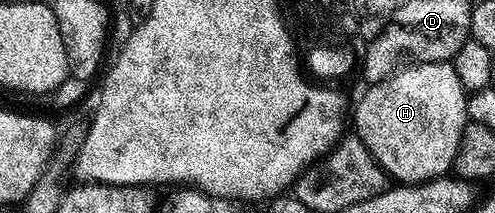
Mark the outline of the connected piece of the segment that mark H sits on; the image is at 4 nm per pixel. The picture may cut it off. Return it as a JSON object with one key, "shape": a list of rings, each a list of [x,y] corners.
{"shape":[[[411,63],[397,70],[392,76],[377,83],[370,83],[362,94],[357,109],[352,109],[351,124],[355,135],[371,150],[394,181],[406,184],[424,184],[426,180],[444,177],[453,167],[453,159],[459,150],[461,135],[469,120],[467,114],[467,93],[455,74],[452,63]]]}

